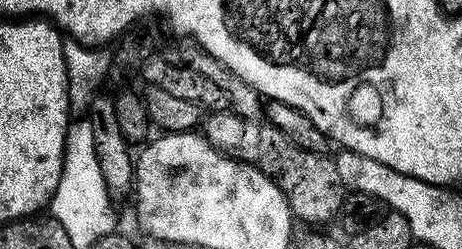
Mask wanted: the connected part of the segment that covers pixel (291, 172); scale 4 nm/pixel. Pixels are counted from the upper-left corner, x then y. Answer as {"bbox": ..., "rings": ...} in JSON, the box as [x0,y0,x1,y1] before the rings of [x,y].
{"bbox":[205,111,345,223],"rings":[[[231,111],[210,112],[206,116],[205,127],[206,123],[205,138],[230,159],[248,163],[269,176],[287,198],[291,214],[296,220],[323,223],[340,214],[345,188],[330,154],[301,149],[301,145],[293,145],[293,141],[289,141],[289,137],[285,137],[285,133],[281,133],[281,129],[277,129],[269,121],[246,119]]]}

